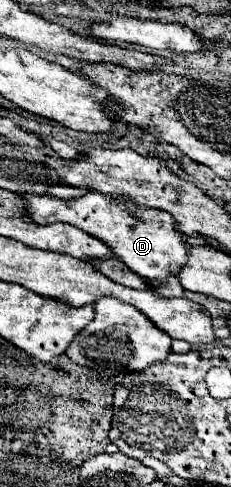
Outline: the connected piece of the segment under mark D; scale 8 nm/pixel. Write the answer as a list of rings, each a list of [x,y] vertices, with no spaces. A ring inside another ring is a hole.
[[[87,192],[81,198],[61,200],[55,196],[39,196],[39,194],[21,194],[25,198],[25,214],[35,224],[53,224],[65,222],[71,224],[89,236],[101,240],[111,248],[111,252],[127,264],[129,270],[139,274],[141,278],[163,278],[163,274],[179,274],[183,262],[187,262],[189,246],[183,242],[183,234],[175,230],[171,214],[149,214],[149,220],[139,220],[131,216],[131,202],[127,208],[105,194]]]

